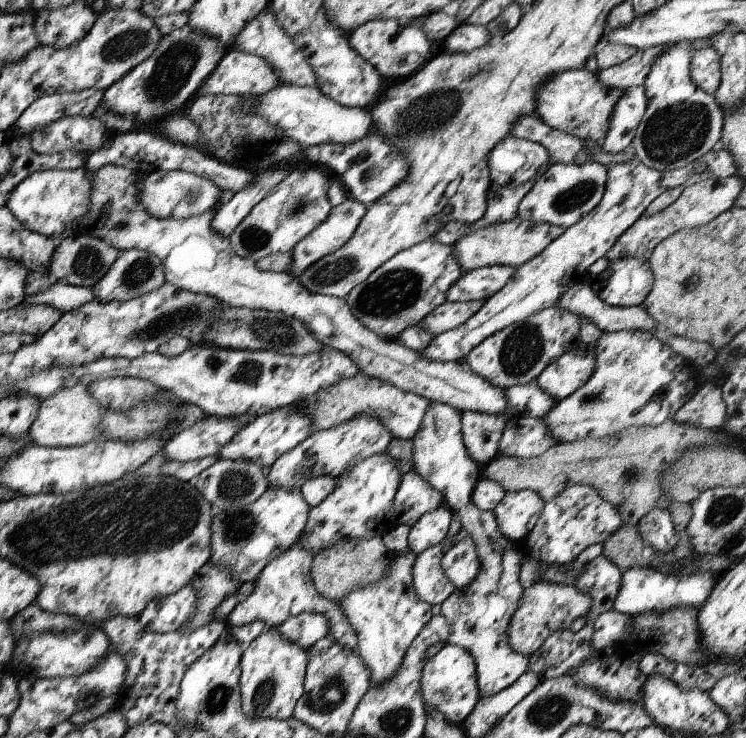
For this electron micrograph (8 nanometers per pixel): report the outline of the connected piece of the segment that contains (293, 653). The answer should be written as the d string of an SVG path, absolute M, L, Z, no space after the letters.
M266 627L243 650L240 665L241 705L249 719L276 719L285 721L293 716L298 699L304 694L304 681L308 664L307 650L279 636Z

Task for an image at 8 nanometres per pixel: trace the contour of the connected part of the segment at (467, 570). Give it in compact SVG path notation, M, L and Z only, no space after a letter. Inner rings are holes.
M464 534L442 555L441 567L455 588L464 588L477 579L480 561L472 537Z

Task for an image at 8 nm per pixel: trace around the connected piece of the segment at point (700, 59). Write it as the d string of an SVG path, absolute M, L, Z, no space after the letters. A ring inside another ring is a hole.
M706 47L693 54L690 74L704 92L715 94L721 83L721 56L714 47Z

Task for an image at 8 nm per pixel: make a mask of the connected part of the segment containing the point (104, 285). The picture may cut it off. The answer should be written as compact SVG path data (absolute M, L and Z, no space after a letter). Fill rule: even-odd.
M133 248L119 253L118 258L112 263L108 272L105 272L102 278L97 280L92 290L95 294L94 299L97 301L103 303L126 302L159 289L166 282L162 260L147 250Z

